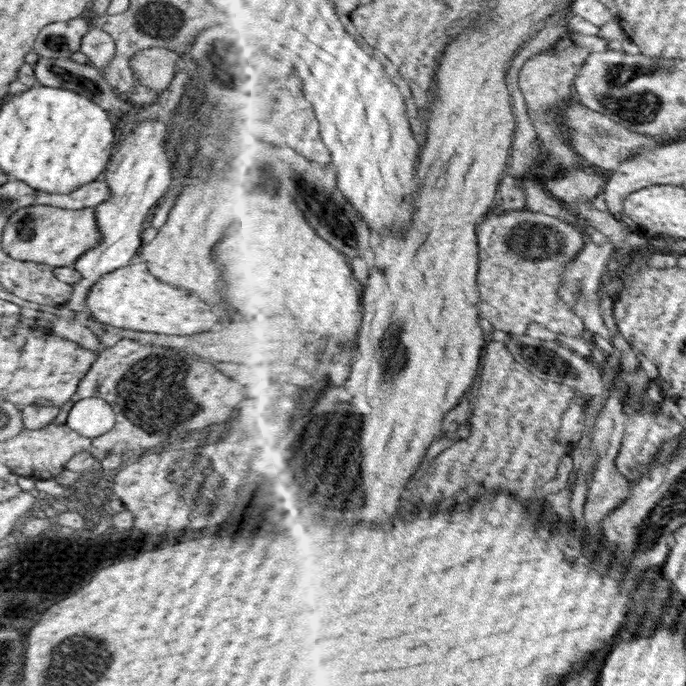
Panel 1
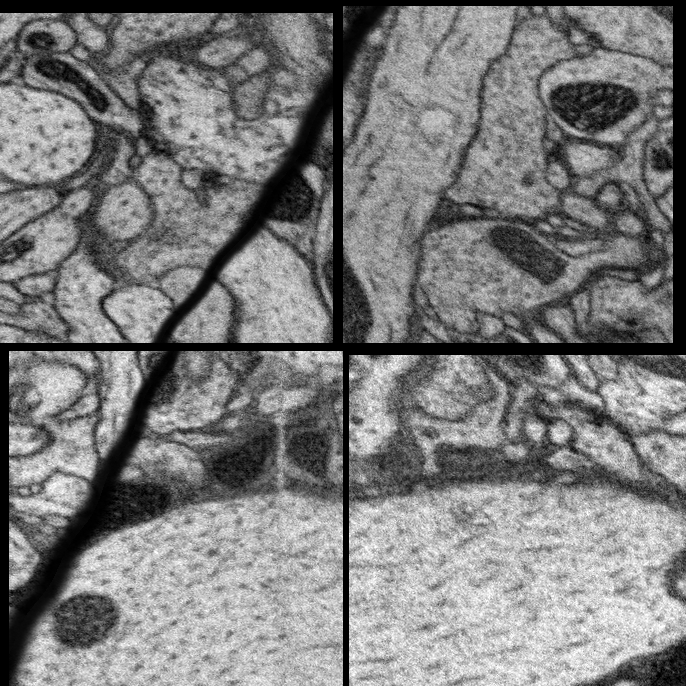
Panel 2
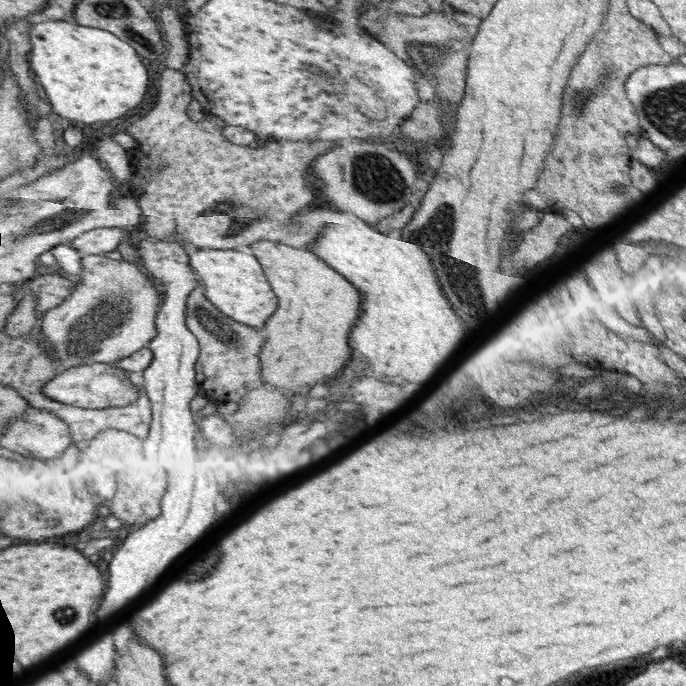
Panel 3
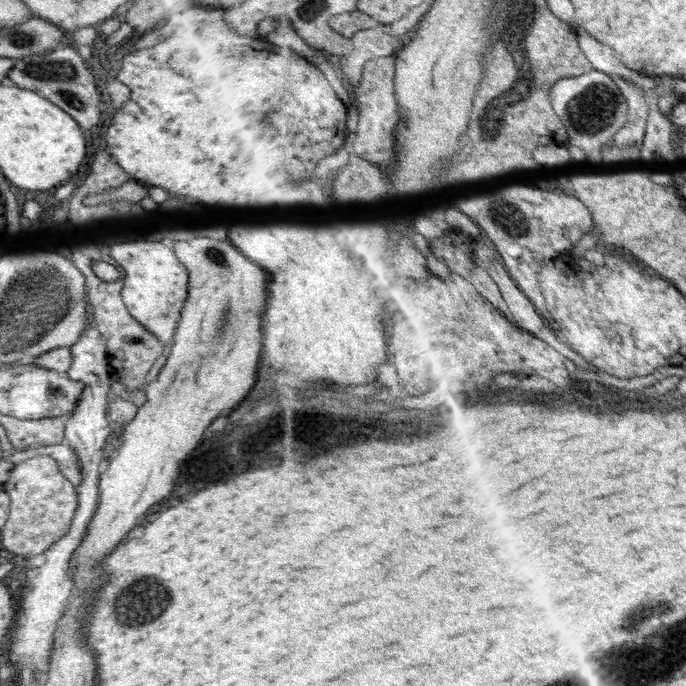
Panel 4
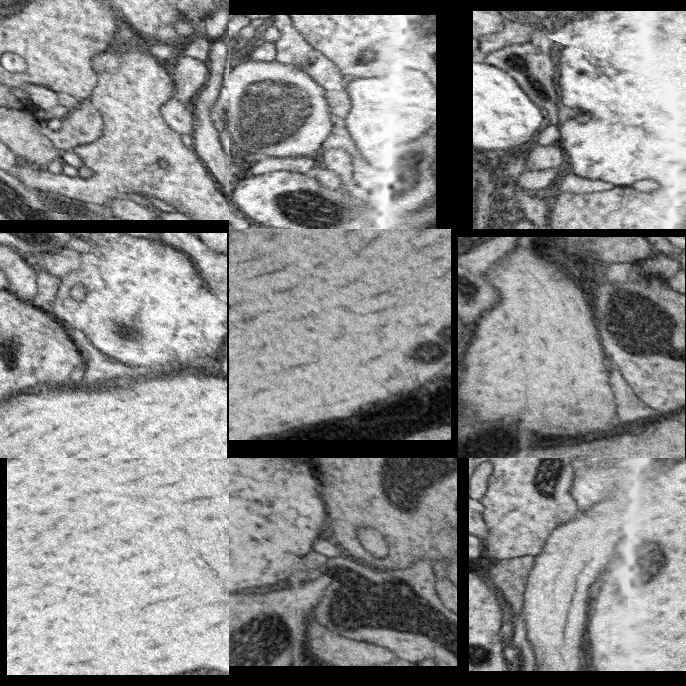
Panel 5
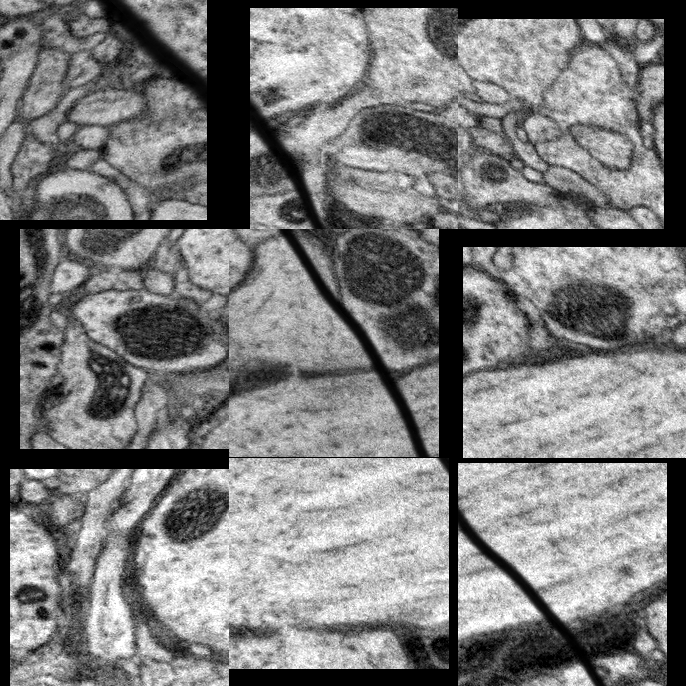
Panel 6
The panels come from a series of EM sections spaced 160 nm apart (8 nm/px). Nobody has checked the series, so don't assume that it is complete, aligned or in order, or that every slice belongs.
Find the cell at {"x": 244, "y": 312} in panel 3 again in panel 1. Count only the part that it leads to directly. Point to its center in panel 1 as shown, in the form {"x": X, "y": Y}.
{"x": 129, "y": 299}

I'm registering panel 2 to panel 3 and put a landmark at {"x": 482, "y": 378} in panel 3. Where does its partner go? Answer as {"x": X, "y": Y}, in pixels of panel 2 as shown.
{"x": 398, "y": 429}

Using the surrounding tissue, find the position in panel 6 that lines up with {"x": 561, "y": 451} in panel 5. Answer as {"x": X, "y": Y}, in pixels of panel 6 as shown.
{"x": 331, "y": 385}

